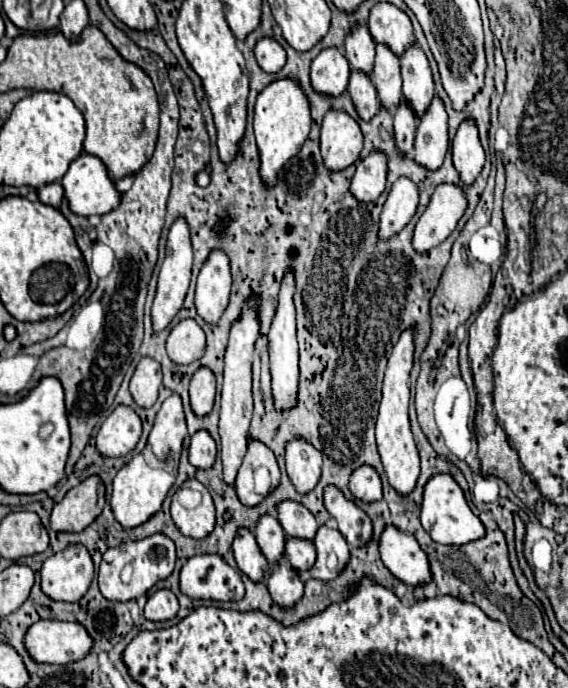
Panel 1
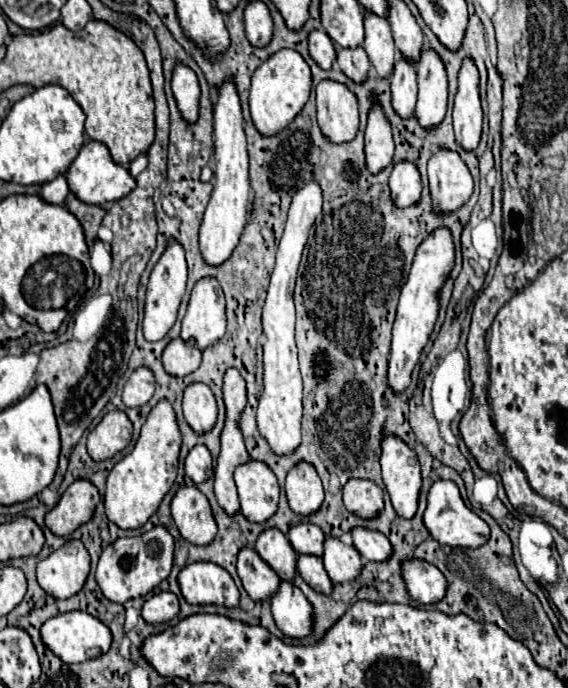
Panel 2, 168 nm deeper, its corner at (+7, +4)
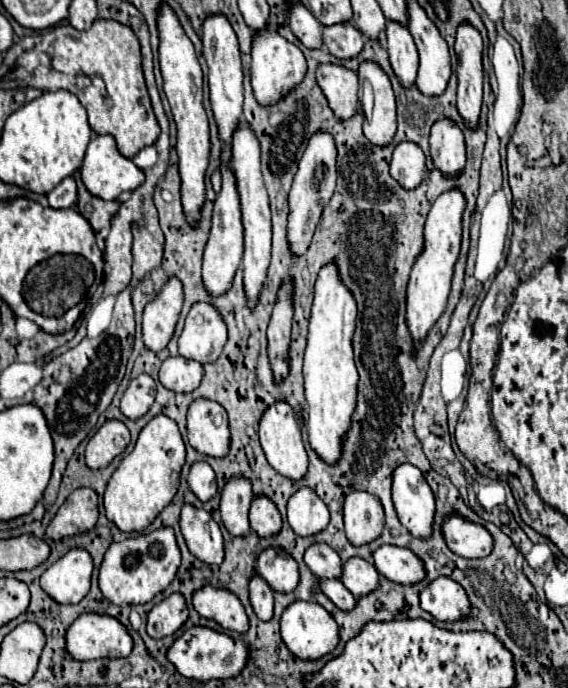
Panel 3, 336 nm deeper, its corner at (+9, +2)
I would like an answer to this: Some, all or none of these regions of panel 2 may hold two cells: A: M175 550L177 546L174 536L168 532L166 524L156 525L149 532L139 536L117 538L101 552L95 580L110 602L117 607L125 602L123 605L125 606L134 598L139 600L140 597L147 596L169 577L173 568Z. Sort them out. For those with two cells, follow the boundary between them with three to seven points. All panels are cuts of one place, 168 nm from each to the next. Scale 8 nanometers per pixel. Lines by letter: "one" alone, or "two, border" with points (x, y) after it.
A: one

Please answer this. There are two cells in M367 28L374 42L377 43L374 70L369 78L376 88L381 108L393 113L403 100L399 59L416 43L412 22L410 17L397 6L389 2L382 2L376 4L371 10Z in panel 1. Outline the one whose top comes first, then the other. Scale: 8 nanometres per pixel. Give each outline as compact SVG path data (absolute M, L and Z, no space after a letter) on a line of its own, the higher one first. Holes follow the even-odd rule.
M389 2L373 7L367 28L375 43L384 44L399 59L416 43L410 17Z
M384 44L376 45L374 70L369 77L381 108L393 113L403 100L400 61Z

